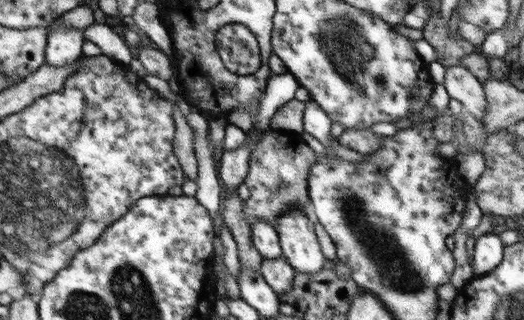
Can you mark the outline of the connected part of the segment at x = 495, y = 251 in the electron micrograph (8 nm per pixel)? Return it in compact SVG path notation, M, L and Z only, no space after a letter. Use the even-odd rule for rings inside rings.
M486 233L477 238L475 246L472 248L474 276L485 275L494 271L502 262L505 249L499 234Z

